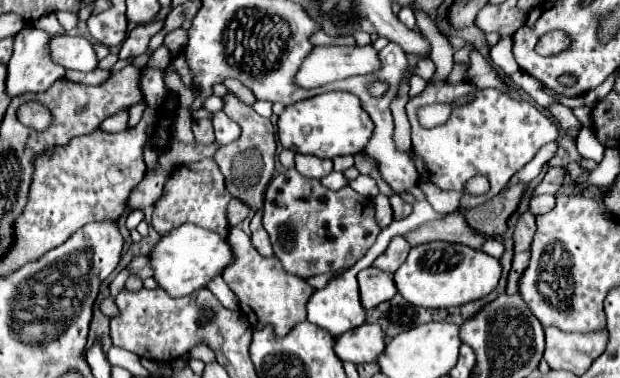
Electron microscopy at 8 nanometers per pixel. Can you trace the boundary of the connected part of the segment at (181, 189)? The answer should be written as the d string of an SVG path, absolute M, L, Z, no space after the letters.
M202 159L192 165L176 167L170 173L170 177L164 185L164 193L162 193L160 201L156 201L156 205L154 205L150 223L160 235L168 233L176 225L194 223L194 225L200 225L204 229L218 233L220 237L228 237L230 223L228 223L226 209L228 209L230 199L232 199L232 195L228 193L226 185L224 185L224 175L220 173L220 167L216 165L216 161Z

